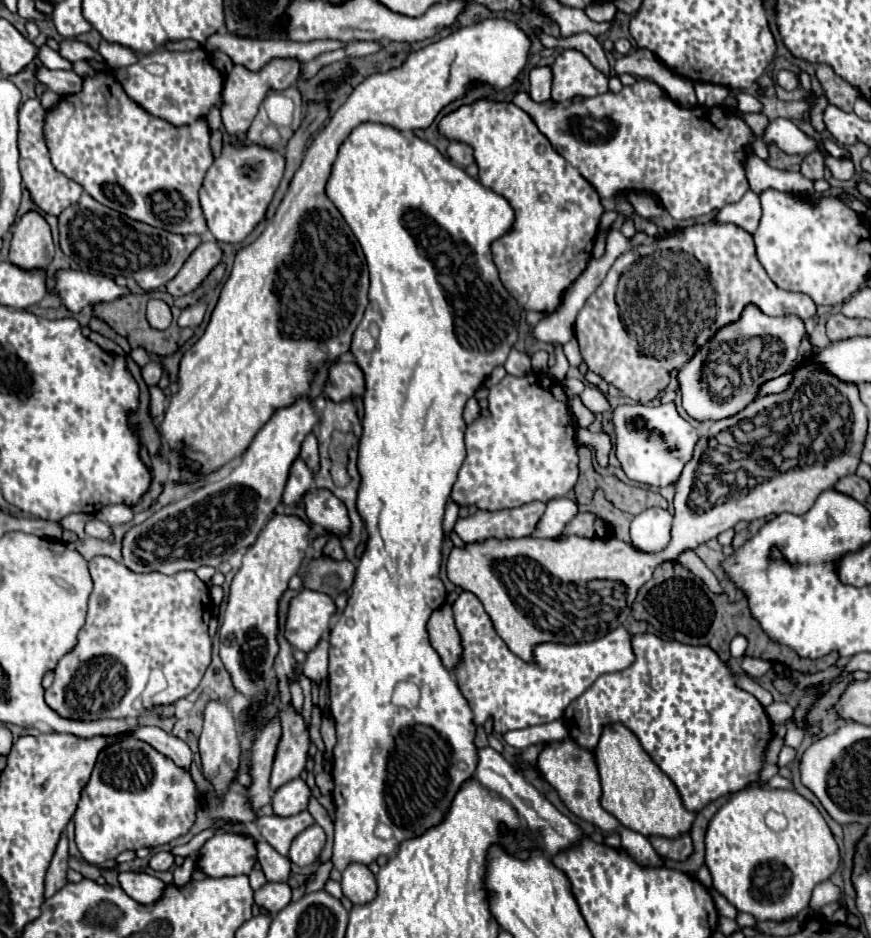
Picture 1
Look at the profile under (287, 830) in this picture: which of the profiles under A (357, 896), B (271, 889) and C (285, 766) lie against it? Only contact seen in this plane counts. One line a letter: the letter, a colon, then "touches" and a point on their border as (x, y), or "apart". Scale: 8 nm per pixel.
A: apart
B: apart
C: apart

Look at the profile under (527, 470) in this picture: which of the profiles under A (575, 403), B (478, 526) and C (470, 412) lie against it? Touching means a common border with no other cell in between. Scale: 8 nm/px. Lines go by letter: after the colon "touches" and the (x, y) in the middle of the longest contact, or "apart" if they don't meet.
A: touches (570, 413)
B: touches (512, 507)
C: touches (472, 420)

